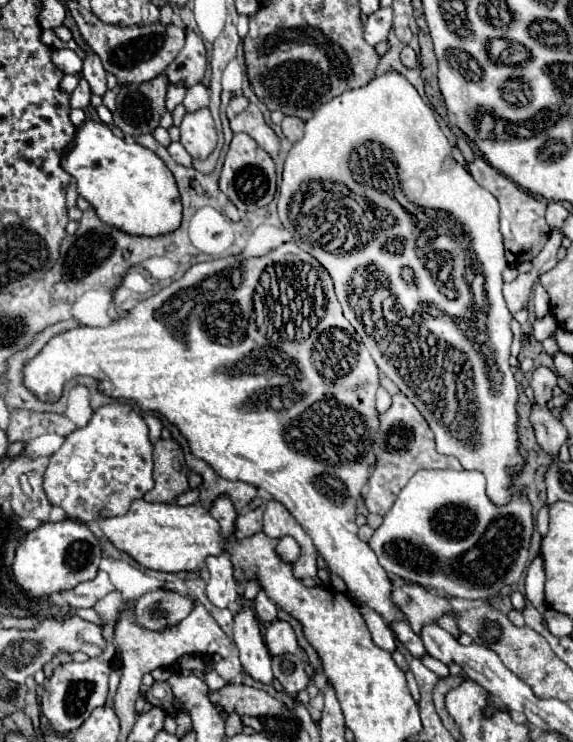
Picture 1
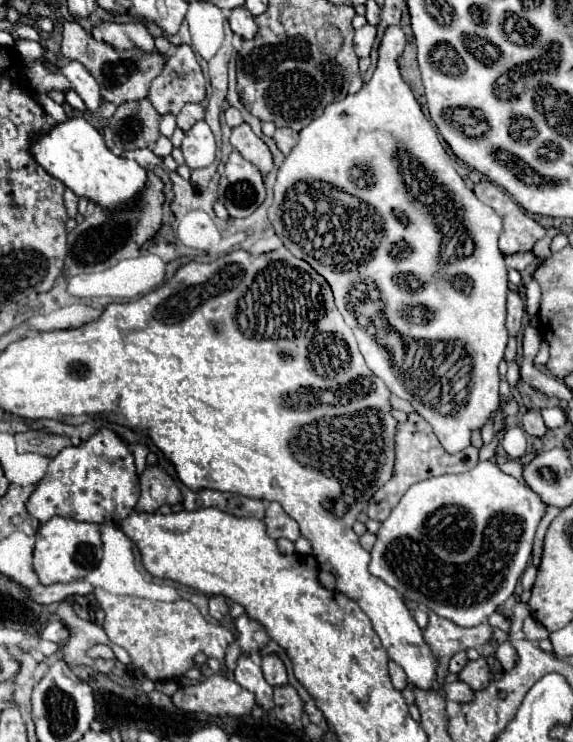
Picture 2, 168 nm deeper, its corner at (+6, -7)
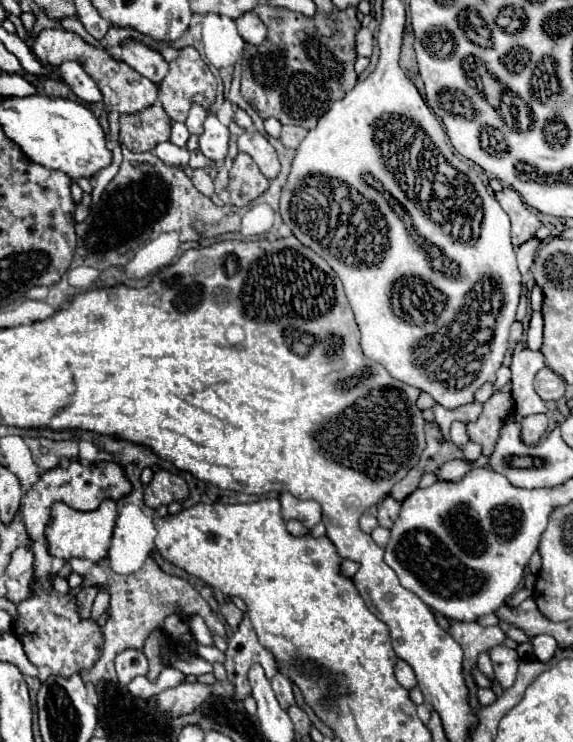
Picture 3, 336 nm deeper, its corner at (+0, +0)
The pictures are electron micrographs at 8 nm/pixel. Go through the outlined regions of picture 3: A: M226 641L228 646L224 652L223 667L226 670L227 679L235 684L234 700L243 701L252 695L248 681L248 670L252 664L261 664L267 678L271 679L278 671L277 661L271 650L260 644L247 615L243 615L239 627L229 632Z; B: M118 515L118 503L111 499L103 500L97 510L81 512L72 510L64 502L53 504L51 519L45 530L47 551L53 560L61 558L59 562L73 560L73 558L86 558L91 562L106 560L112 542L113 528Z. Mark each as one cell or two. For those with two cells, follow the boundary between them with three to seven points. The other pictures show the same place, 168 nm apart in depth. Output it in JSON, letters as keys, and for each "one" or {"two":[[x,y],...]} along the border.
{"A":"one","B":"one"}

